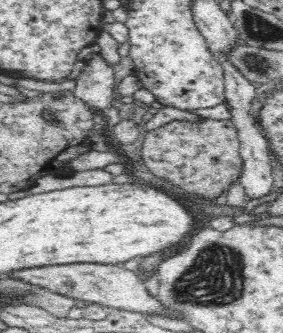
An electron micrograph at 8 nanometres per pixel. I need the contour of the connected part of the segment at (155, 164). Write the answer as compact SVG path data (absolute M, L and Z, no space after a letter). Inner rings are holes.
M230 119L172 120L145 135L141 155L141 164L153 175L214 202L222 191L227 192L232 181L238 180L243 164L238 133Z

